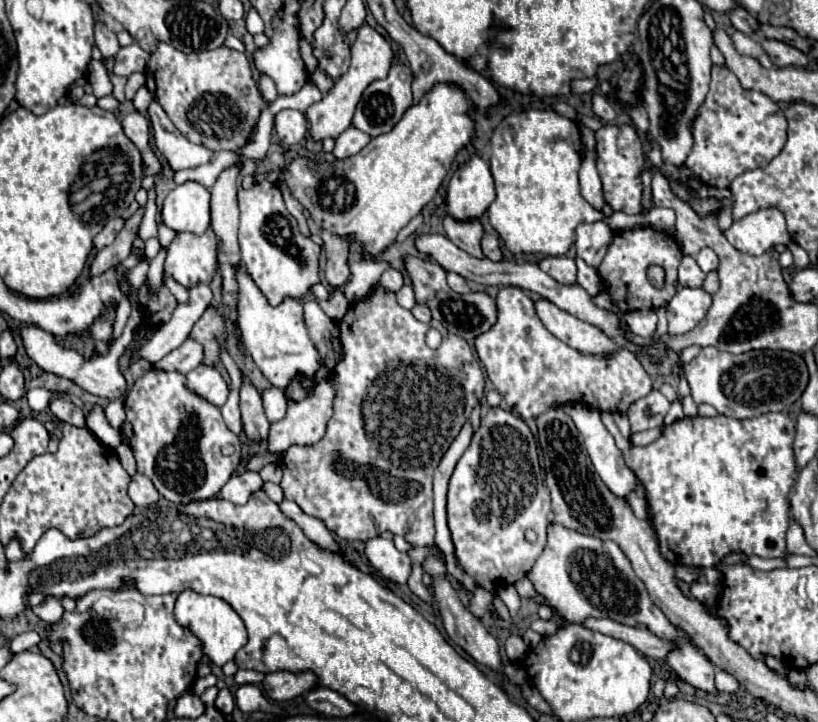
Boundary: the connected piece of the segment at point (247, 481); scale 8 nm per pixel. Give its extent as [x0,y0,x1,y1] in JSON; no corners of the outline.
[221,471,253,505]

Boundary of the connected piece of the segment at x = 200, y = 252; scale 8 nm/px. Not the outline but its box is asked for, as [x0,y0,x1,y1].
[163,229,217,289]

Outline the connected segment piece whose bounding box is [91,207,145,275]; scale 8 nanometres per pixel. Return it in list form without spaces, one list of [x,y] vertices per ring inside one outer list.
[[[139,207],[137,213],[133,213],[125,221],[125,227],[117,233],[117,239],[95,255],[95,259],[91,263],[91,275],[101,275],[109,267],[115,267],[117,263],[121,263],[129,257],[129,253],[133,249],[133,241],[139,235],[139,225],[141,225],[143,213],[145,213],[145,207]]]

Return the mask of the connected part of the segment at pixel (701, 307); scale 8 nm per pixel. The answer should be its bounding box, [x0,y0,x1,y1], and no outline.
[667,287,711,335]

